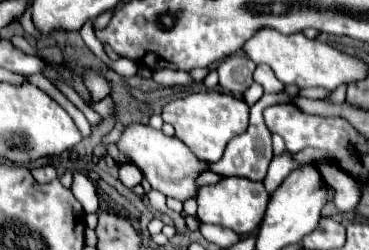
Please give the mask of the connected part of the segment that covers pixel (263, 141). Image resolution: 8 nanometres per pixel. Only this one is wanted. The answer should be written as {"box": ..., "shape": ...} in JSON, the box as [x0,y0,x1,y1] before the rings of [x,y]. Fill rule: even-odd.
{"box":[210,93,297,181],"shape":[[[266,93],[258,103],[254,103],[250,107],[250,125],[246,129],[246,133],[234,137],[226,151],[224,151],[224,157],[218,161],[218,163],[210,163],[210,169],[216,171],[216,173],[222,173],[224,177],[226,175],[238,175],[238,177],[248,177],[252,181],[262,181],[266,177],[266,171],[268,171],[268,165],[272,161],[272,133],[268,131],[266,123],[264,123],[264,117],[262,117],[262,111],[274,103],[286,103],[291,102],[297,95],[287,95],[286,93]]]}

